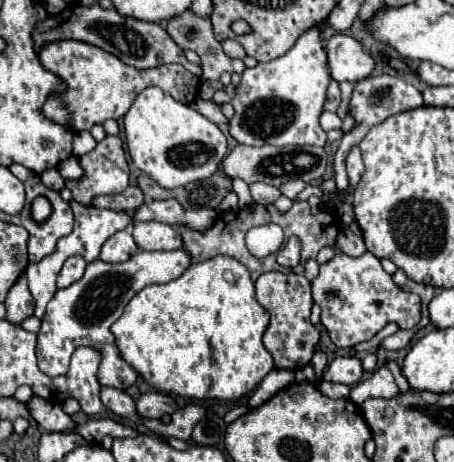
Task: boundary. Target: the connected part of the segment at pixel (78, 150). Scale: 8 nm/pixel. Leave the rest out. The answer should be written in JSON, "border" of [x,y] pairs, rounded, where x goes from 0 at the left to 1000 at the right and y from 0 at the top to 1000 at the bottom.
{"border":[[[165,286],[165,299],[161,299],[161,333],[170,342],[183,338],[187,329],[200,329],[209,316],[214,316],[214,307],[205,303],[205,294],[196,286]]]}

